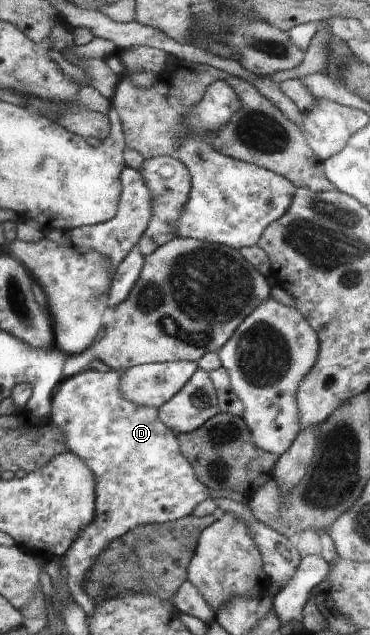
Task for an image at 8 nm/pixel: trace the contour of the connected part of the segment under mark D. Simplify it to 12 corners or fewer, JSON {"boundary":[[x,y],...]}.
{"boundary":[[125,370],[62,379],[49,418],[95,476],[95,518],[63,556],[85,576],[111,540],[211,498]]}

